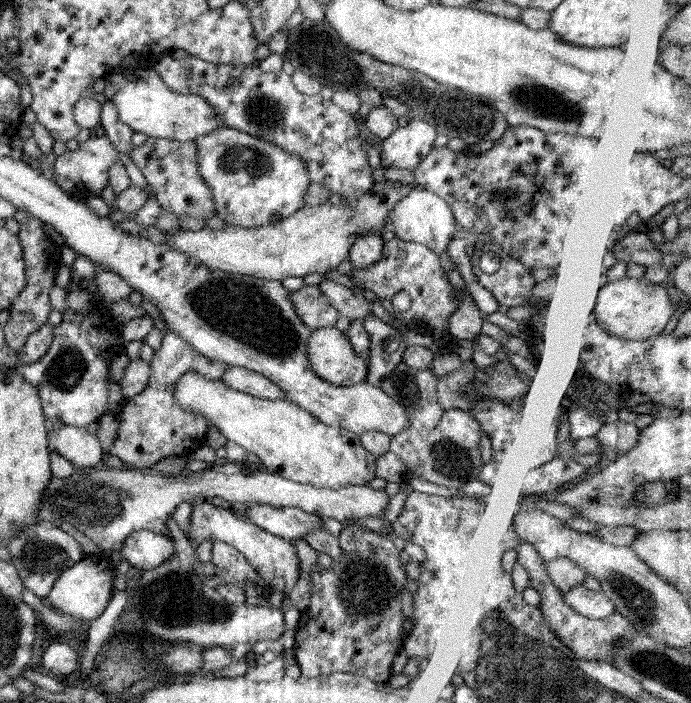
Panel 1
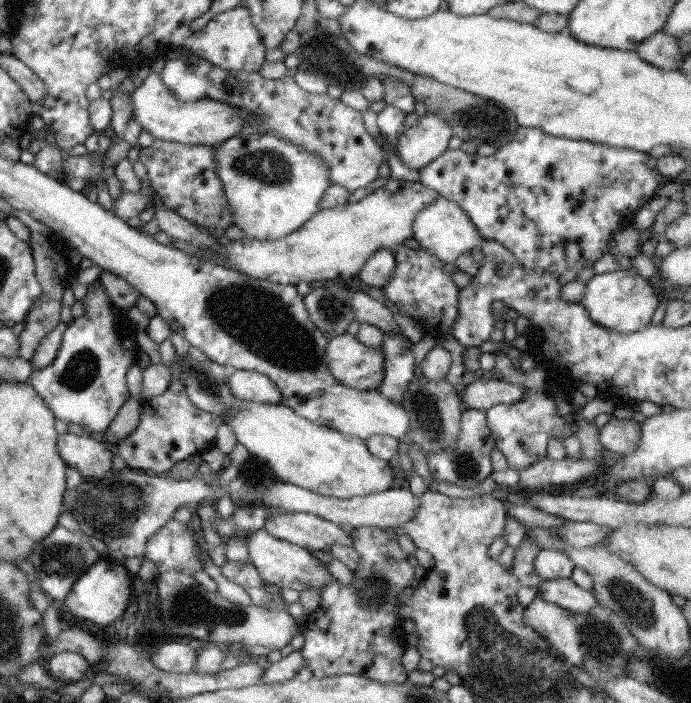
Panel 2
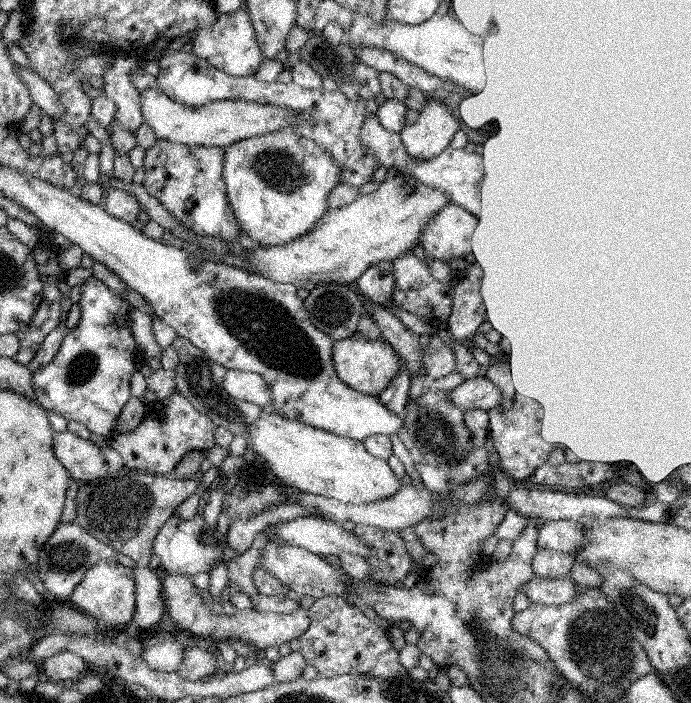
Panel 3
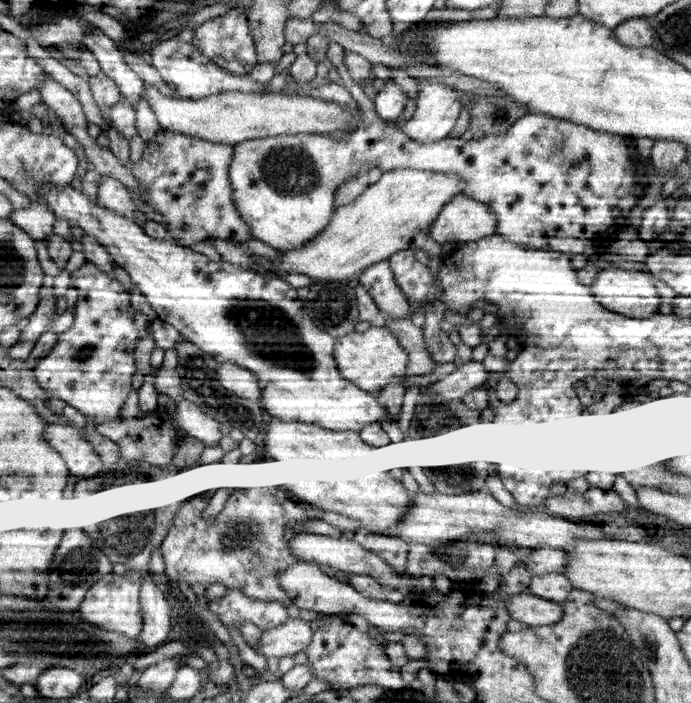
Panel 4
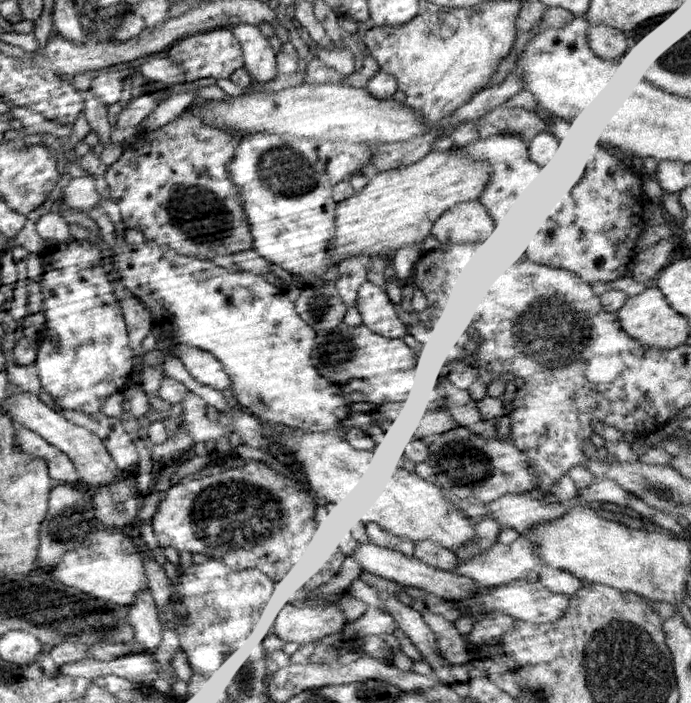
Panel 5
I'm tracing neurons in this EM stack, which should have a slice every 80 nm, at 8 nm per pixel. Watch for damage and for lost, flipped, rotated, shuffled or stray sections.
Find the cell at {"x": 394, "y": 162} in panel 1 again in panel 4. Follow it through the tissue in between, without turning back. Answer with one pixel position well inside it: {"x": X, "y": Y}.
{"x": 439, "y": 107}

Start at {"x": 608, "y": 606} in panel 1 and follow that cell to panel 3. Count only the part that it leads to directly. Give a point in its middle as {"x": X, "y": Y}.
{"x": 545, "y": 592}

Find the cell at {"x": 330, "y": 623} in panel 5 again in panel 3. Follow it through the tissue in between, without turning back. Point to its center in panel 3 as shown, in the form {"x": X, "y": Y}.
{"x": 262, "y": 630}

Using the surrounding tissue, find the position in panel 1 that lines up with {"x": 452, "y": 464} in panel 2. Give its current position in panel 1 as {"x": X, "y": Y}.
{"x": 440, "y": 460}

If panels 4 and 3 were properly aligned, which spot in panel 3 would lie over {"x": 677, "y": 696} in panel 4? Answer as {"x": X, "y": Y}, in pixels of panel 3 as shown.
{"x": 674, "y": 671}

